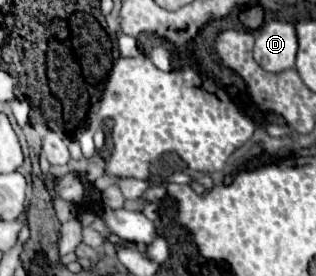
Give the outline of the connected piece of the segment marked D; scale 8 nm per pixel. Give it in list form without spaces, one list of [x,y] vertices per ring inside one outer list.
[[[269,21],[255,33],[255,61],[273,73],[281,73],[295,65],[297,33],[287,21]]]

